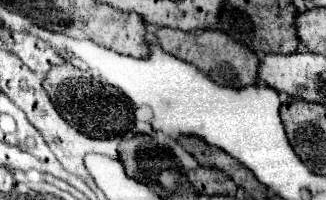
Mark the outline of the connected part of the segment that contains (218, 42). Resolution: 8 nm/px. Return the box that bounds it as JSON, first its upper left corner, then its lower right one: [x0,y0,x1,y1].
[154,28,258,86]

